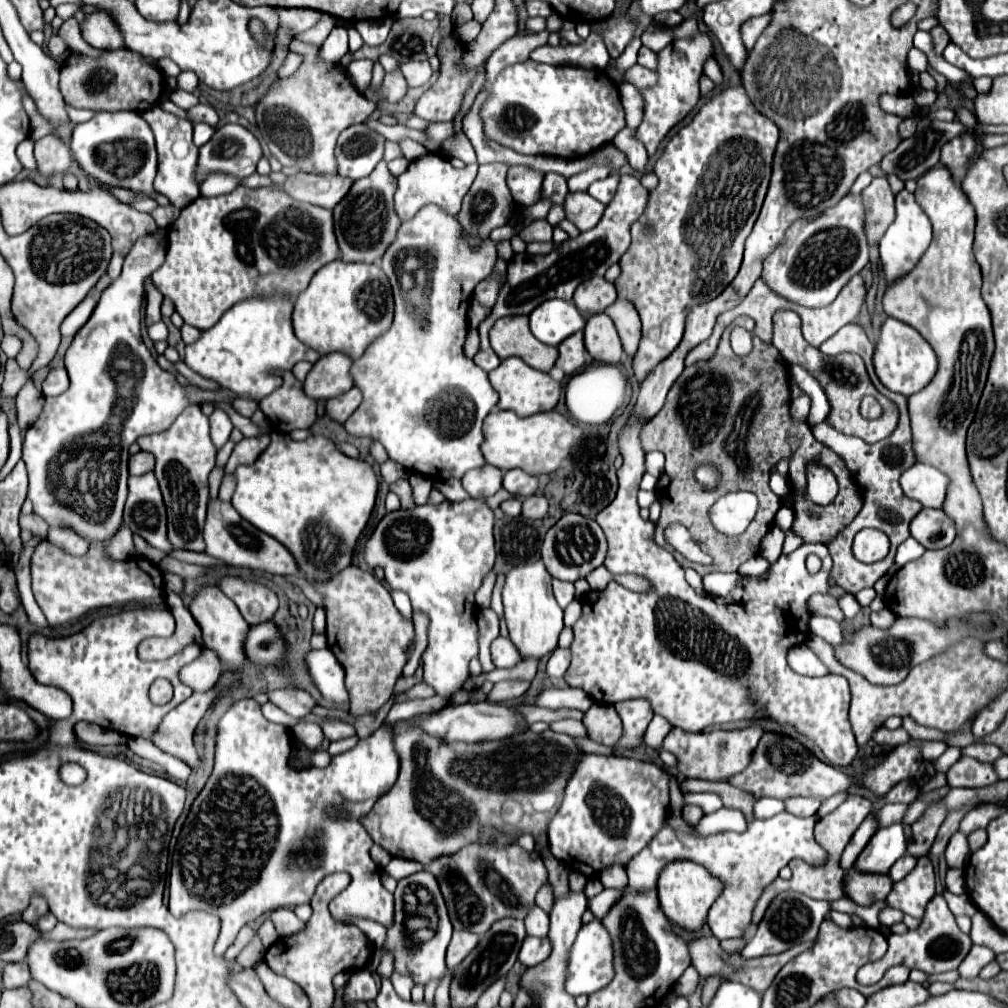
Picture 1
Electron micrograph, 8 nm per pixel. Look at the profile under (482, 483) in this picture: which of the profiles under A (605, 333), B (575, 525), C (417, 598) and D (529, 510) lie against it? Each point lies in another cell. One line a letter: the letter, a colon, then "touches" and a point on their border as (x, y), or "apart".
A: apart
B: apart
C: touches (476, 497)
D: apart

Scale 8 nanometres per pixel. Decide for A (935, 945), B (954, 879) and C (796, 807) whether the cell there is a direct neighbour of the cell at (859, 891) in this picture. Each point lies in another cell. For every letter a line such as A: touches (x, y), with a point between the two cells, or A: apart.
A: apart
B: apart
C: apart

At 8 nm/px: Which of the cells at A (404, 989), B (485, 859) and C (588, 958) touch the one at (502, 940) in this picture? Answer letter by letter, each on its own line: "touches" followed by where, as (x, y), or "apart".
A: apart
B: touches (498, 920)
C: apart

